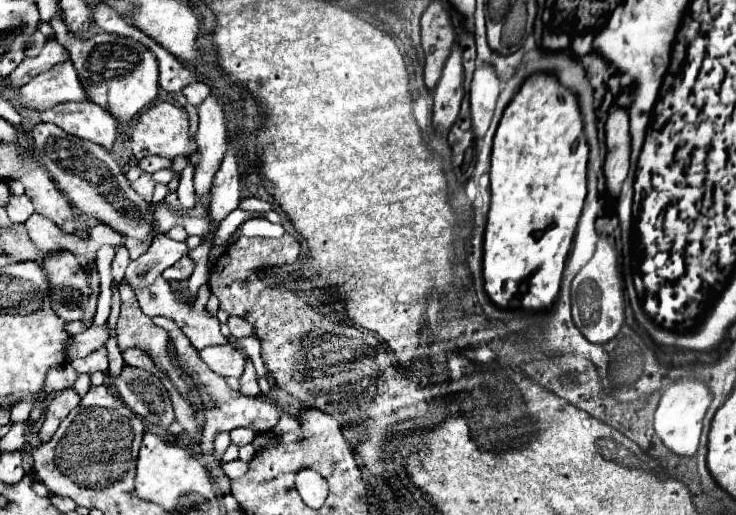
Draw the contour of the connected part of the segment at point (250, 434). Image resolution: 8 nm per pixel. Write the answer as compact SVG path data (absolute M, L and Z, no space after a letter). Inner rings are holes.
M233 429L231 431L231 441L235 443L235 445L247 445L247 443L251 443L253 439L255 439L255 431L251 431L251 429Z

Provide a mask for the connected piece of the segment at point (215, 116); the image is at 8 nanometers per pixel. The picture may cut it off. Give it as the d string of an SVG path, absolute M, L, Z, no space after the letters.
M209 95L203 103L197 105L197 115L199 115L199 129L195 141L199 145L201 161L195 165L195 193L207 205L211 181L225 155L227 129L225 129L223 107L219 105L215 95Z

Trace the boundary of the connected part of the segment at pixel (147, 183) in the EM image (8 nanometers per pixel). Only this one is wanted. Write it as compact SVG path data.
M143 173L137 181L131 183L131 187L133 187L147 203L151 203L151 193L153 193L153 187L155 187L155 181L153 181L151 173Z

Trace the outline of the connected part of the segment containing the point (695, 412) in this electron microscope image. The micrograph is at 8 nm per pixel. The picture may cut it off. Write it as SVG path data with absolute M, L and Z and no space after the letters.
M681 377L663 391L659 407L655 411L655 433L669 451L677 455L693 455L697 451L701 423L711 401L713 401L713 393L709 385L705 381L697 381L695 377Z

